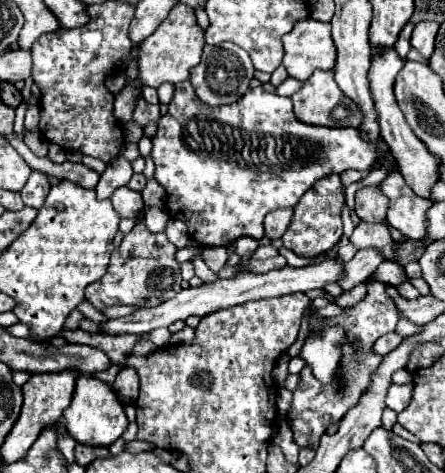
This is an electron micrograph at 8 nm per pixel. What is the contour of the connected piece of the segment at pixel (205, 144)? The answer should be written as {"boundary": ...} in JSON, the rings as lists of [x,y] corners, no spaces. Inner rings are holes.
{"boundary":[[[184,81],[182,85],[176,85],[176,91],[174,91],[174,97],[168,105],[168,113],[160,119],[158,123],[158,131],[156,135],[152,137],[152,159],[154,159],[154,165],[156,165],[156,181],[166,189],[166,209],[168,213],[172,215],[172,219],[180,219],[188,225],[188,233],[190,237],[194,237],[198,243],[202,245],[226,245],[228,241],[234,241],[242,235],[248,235],[248,237],[254,237],[254,239],[262,239],[264,237],[264,227],[262,227],[262,221],[264,221],[264,215],[274,211],[274,209],[282,209],[282,207],[294,207],[300,197],[314,185],[316,179],[324,177],[324,175],[330,175],[330,173],[342,173],[342,171],[348,171],[348,169],[356,169],[356,171],[368,171],[374,161],[378,161],[378,157],[382,157],[382,153],[388,151],[388,145],[384,141],[366,141],[362,137],[362,133],[358,133],[358,129],[354,127],[340,127],[340,129],[334,129],[334,127],[320,127],[320,125],[306,125],[302,121],[298,121],[292,113],[292,99],[290,97],[280,97],[276,93],[266,93],[262,91],[260,87],[254,87],[254,89],[248,89],[246,95],[242,95],[236,103],[232,105],[222,105],[222,107],[208,107],[204,105],[202,101],[198,101],[192,85],[188,81]]]}

